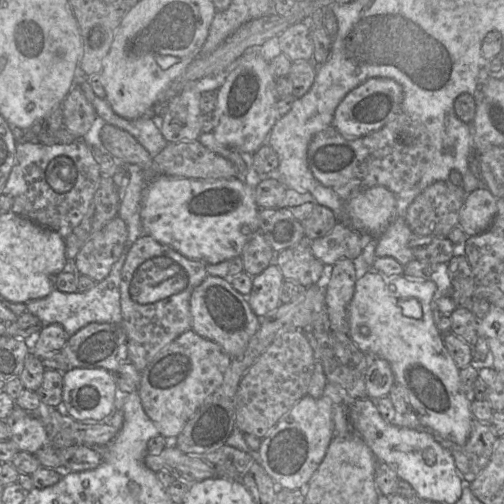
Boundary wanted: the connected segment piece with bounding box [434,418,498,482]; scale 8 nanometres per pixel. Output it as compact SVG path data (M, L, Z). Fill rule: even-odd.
M475 418L471 432L464 445L458 445L434 434L436 440L448 449L462 479L472 482L488 464L498 437L492 429Z

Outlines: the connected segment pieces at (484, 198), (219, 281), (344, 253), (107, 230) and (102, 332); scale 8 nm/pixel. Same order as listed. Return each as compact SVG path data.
M480 186L465 196L459 226L467 237L479 235L491 226L496 213L497 198L485 186Z
M207 275L203 282L193 290L190 297L190 314L191 330L218 344L231 357L241 354L246 349L260 325L260 318L252 311L246 297L232 287L230 279L219 276Z
M338 221L325 236L309 241L313 255L323 264L334 265L340 259L354 260L360 256L363 235L350 225Z
M118 216L91 236L77 253L76 271L96 282L104 280L121 256L128 237L127 226Z
M92 322L68 337L59 351L75 368L113 371L128 359L127 336L121 323Z

